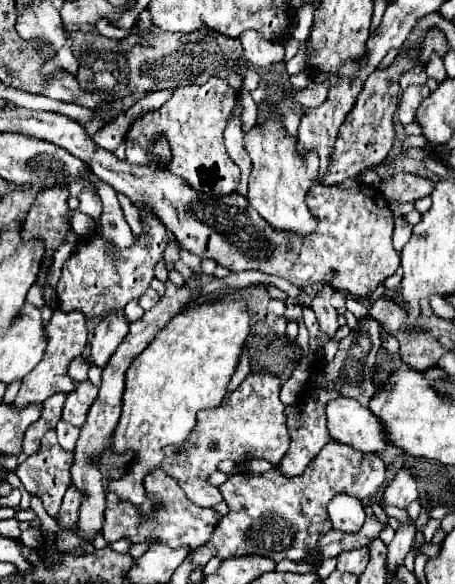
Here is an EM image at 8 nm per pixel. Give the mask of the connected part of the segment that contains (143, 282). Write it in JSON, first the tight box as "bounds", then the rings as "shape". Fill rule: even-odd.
{"bounds":[56,210,170,318],"shape":[[[142,210],[140,216],[144,222],[144,236],[140,236],[138,242],[126,250],[118,250],[98,234],[88,236],[88,242],[78,246],[74,256],[62,266],[62,276],[56,286],[60,310],[80,310],[88,318],[104,316],[108,312],[122,310],[130,300],[138,300],[150,288],[154,266],[162,260],[170,238],[164,224],[154,214]]]}

